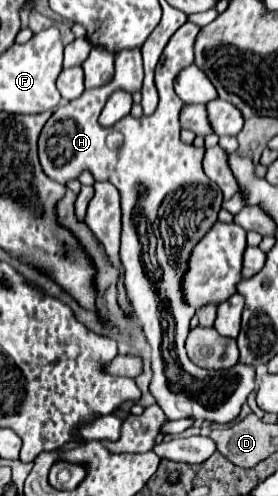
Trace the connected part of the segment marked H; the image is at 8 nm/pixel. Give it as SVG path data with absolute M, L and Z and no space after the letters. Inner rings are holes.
M185 23L185 27L179 27L173 37L169 39L167 47L163 49L163 55L157 63L155 71L155 85L159 91L159 107L149 117L133 117L127 115L121 121L117 121L113 127L101 127L99 125L99 113L105 107L105 101L111 97L113 91L119 87L125 91L139 91L141 89L141 51L119 51L115 55L115 77L105 83L103 87L85 91L79 99L69 101L63 107L57 107L49 121L45 123L41 137L39 137L39 159L43 165L43 171L55 179L57 183L67 183L71 179L77 179L85 169L89 169L95 177L95 181L111 181L119 193L121 193L122 232L121 232L121 263L125 267L125 289L127 297L133 305L133 311L145 331L145 337L151 345L151 369L153 379L149 383L149 391L155 397L157 405L163 409L163 413L169 419L209 419L215 423L229 423L233 421L241 405L247 401L247 395L255 389L255 369L243 363L237 363L235 367L227 371L215 371L215 369L201 369L197 367L185 353L185 339L189 333L189 321L195 315L191 307L185 307L181 303L181 277L185 275L185 265L189 261L189 251L193 251L193 245L197 239L201 239L209 227L217 221L219 207L223 203L221 189L203 173L201 159L203 149L197 149L193 145L185 145L179 139L179 113L183 107L183 101L173 91L173 81L177 73L193 63L193 45L197 39L197 33L201 29L193 23ZM119 131L123 135L123 145L117 149L107 147L107 135Z

